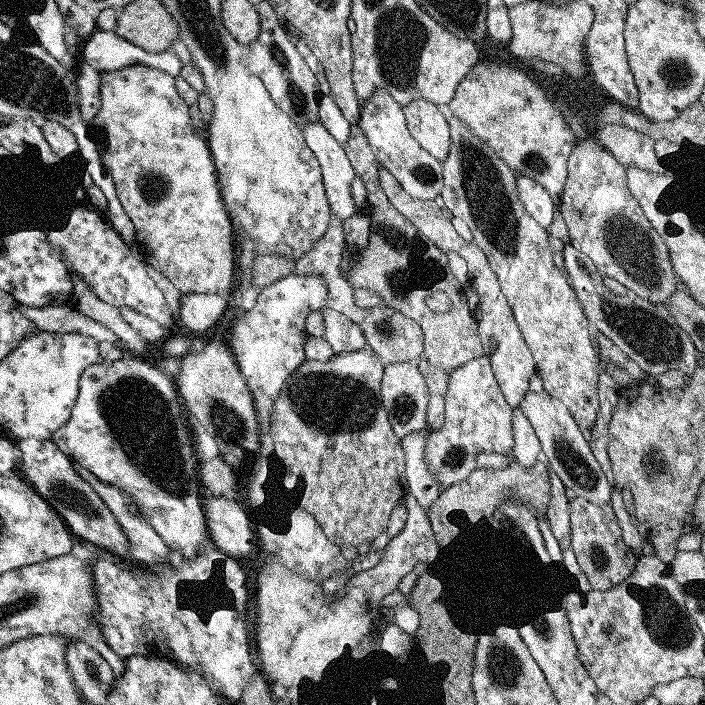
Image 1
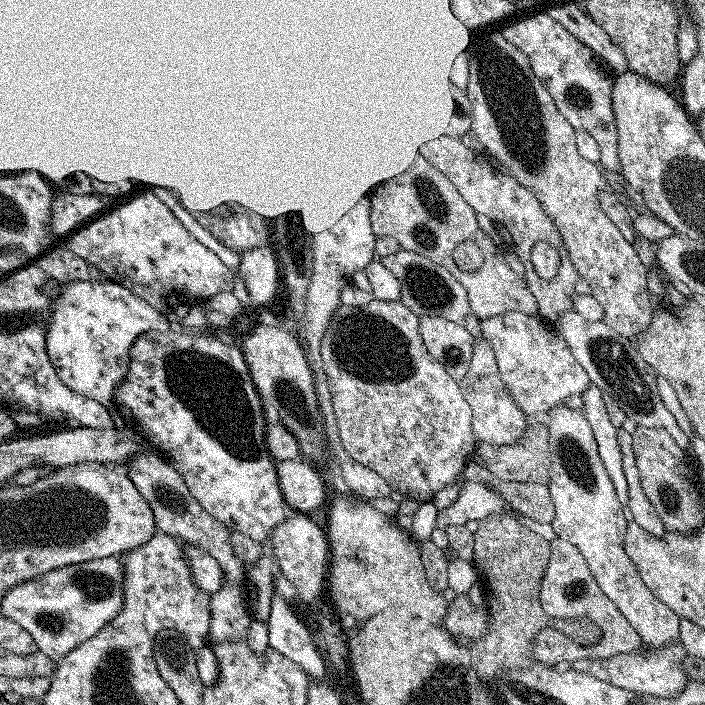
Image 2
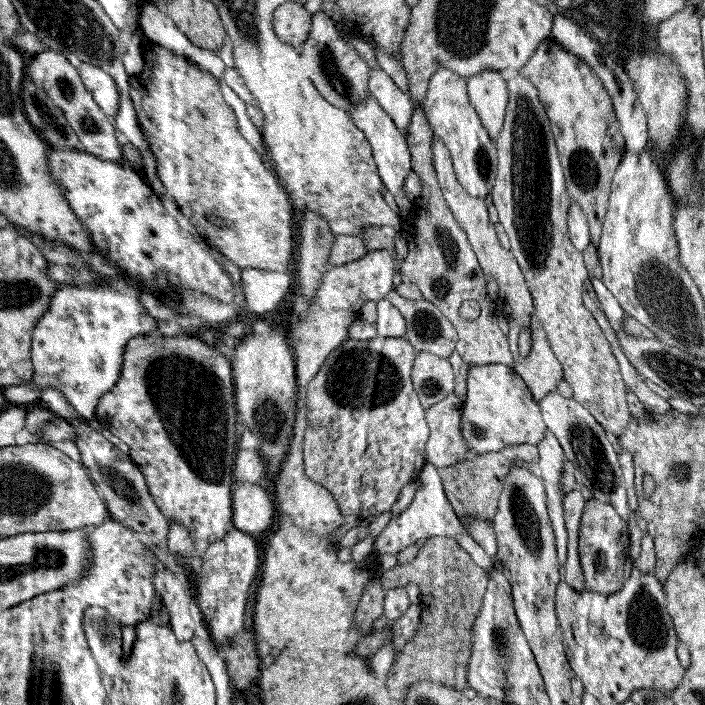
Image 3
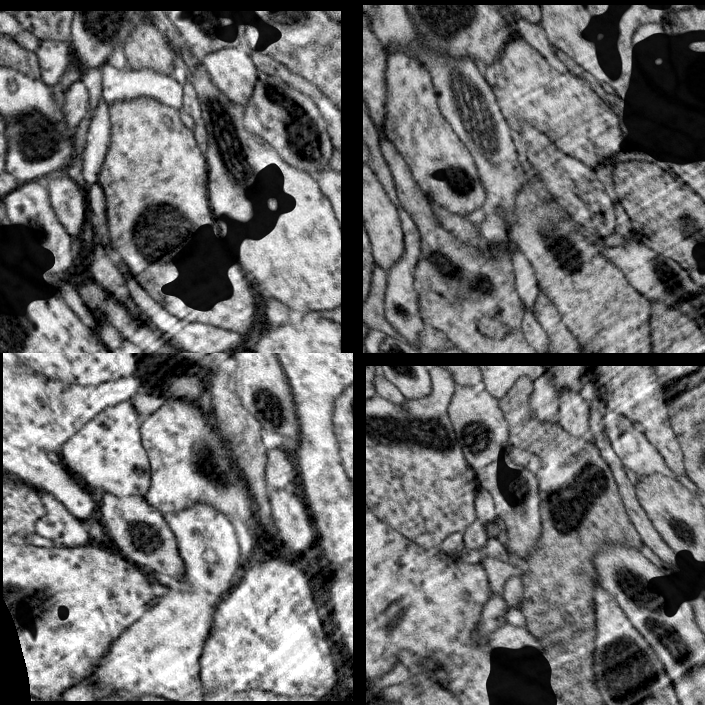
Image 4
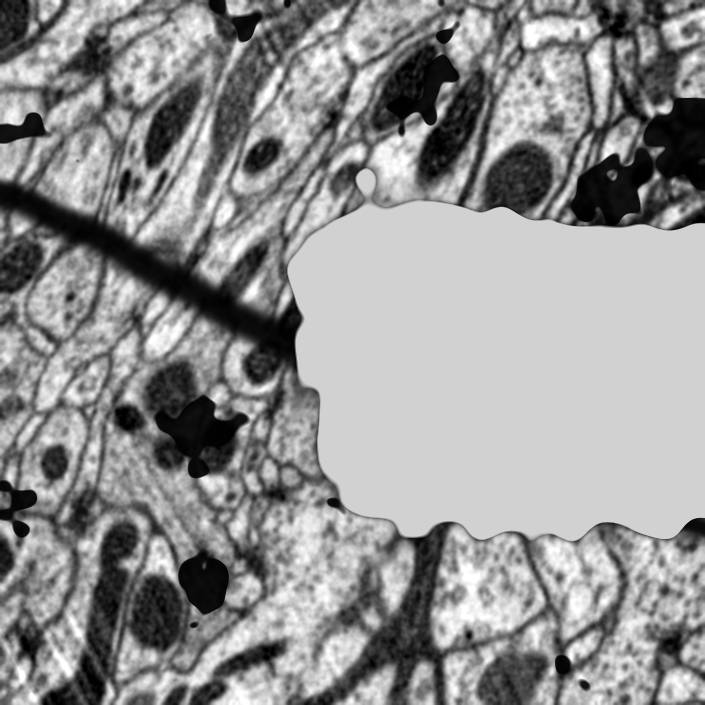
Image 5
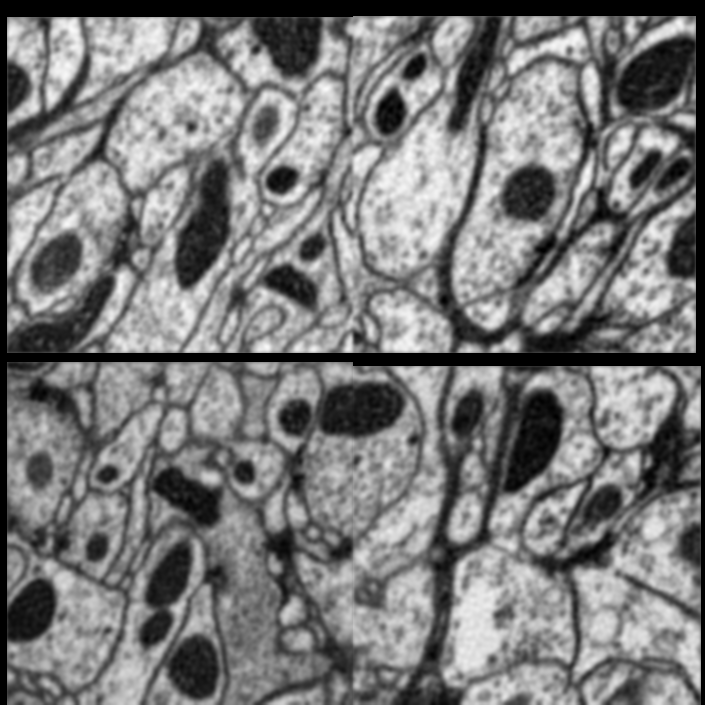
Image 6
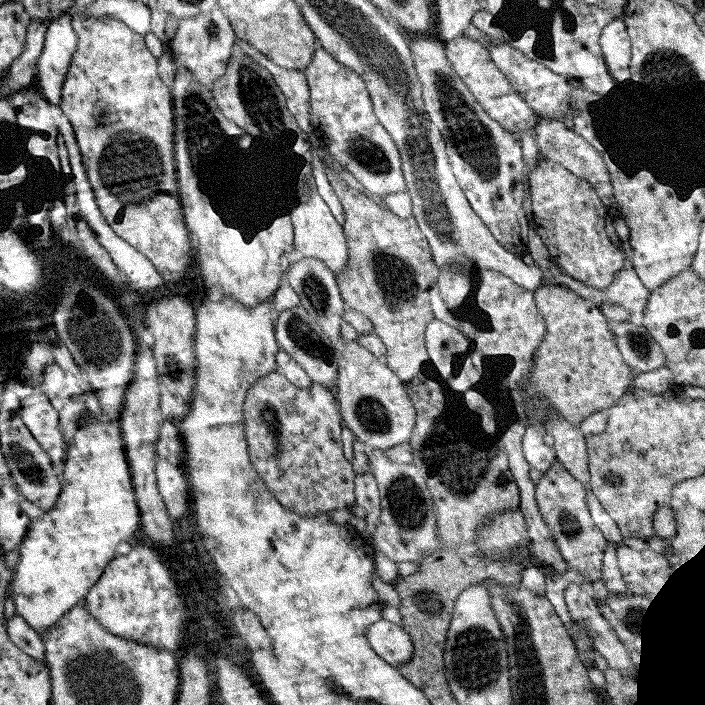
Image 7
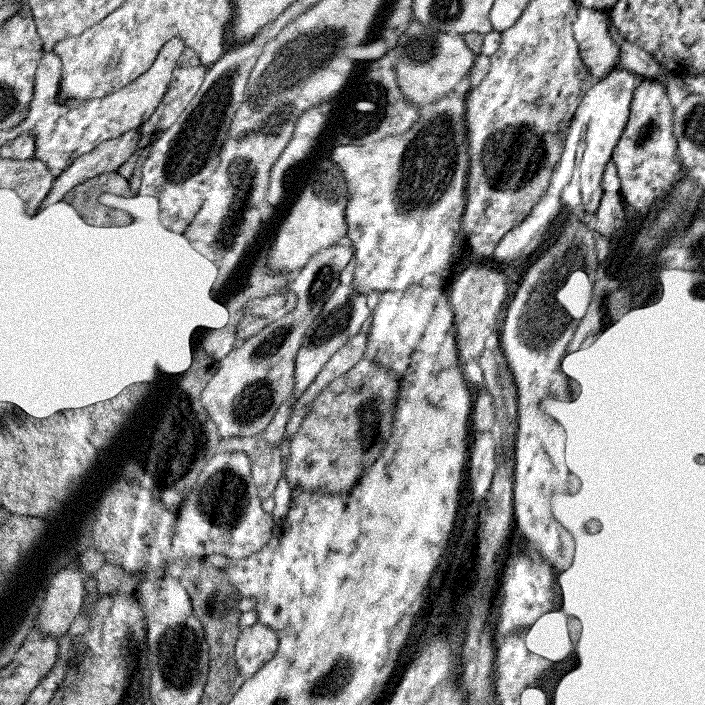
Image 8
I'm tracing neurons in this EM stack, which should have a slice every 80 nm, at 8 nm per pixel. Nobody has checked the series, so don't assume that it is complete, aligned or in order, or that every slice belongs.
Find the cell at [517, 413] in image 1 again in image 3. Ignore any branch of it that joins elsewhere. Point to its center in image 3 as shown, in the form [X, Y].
[551, 455]

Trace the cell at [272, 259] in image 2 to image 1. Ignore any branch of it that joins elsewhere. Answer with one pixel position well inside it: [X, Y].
[200, 313]

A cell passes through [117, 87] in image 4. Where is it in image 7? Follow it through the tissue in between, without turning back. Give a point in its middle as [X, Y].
[136, 16]

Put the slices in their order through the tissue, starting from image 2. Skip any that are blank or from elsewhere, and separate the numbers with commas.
2, 3, 1, 6, 4, 5, 7, 8

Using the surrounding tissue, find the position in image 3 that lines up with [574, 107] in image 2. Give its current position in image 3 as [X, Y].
[581, 184]

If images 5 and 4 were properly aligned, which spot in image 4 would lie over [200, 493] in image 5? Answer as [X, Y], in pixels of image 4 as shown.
[545, 550]

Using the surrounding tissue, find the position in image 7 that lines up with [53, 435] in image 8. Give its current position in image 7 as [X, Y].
[642, 406]

